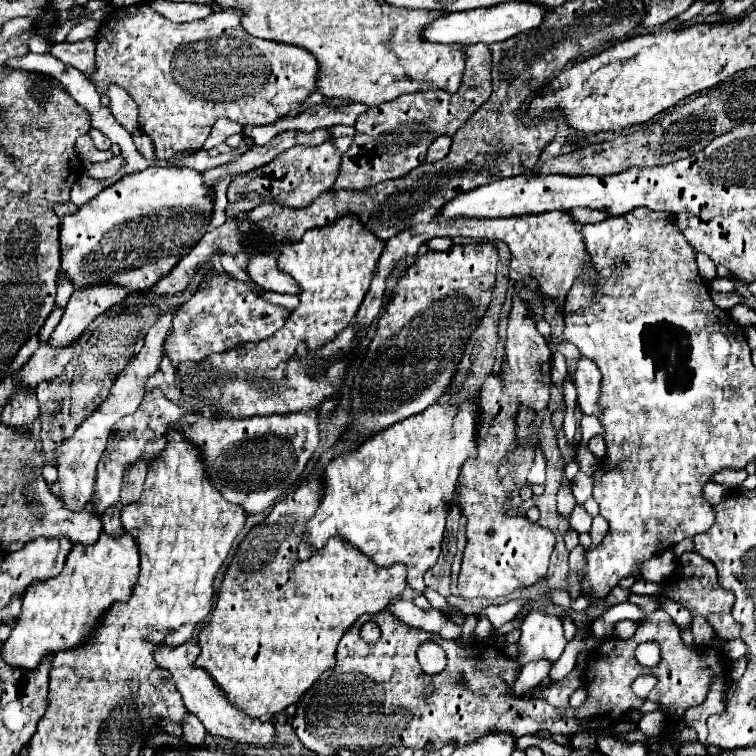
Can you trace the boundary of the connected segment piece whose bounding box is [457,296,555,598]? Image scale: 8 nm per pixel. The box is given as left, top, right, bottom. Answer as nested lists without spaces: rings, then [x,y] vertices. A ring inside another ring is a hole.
[[[515,296],[509,312],[507,346],[501,372],[489,374],[481,388],[479,406],[483,408],[483,420],[479,422],[479,452],[477,460],[463,468],[461,486],[457,490],[457,506],[467,516],[467,546],[459,572],[459,594],[465,598],[505,596],[517,588],[535,584],[545,576],[549,556],[555,548],[555,534],[549,528],[505,512],[515,482],[511,476],[505,476],[503,480],[499,478],[499,464],[503,464],[505,456],[511,456],[517,448],[521,448],[515,434],[519,406],[539,412],[549,404],[553,354],[535,324],[529,302]],[[489,530],[495,534],[489,534]]]

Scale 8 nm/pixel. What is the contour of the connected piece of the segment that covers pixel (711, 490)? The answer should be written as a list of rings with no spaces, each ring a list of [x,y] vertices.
[[[709,482],[709,484],[705,484],[703,494],[705,494],[705,498],[715,506],[715,504],[719,504],[719,502],[723,502],[723,500],[727,498],[727,490],[729,490],[729,488],[725,488],[723,484]]]

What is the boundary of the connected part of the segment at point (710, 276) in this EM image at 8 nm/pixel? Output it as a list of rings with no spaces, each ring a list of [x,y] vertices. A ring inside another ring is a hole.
[[[703,253],[696,254],[696,262],[698,266],[699,275],[706,282],[711,282],[717,278],[717,270],[713,261]]]

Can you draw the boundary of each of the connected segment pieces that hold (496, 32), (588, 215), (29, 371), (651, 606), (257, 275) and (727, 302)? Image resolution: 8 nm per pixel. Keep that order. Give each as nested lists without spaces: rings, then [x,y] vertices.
[[[499,4],[495,8],[477,8],[475,12],[453,12],[429,24],[423,30],[423,38],[439,44],[453,44],[453,42],[459,42],[463,46],[477,42],[493,44],[493,42],[503,42],[519,32],[537,28],[541,24],[543,14],[545,12],[539,12],[539,8],[531,8],[531,4]]]
[[[573,208],[573,210],[569,210],[569,214],[577,224],[587,224],[587,222],[595,224],[595,222],[601,222],[607,218],[607,216],[603,216],[603,212],[593,212],[587,208]]]
[[[49,342],[41,344],[37,352],[31,356],[31,360],[23,366],[23,370],[19,370],[19,376],[15,376],[15,380],[23,380],[23,384],[33,388],[43,380],[51,380],[59,376],[67,366],[67,362],[71,360],[77,344],[79,342],[73,342],[69,346],[59,346],[59,348],[53,348]]]
[[[631,594],[631,596],[629,596],[629,602],[641,606],[641,608],[645,610],[645,616],[649,616],[651,612],[655,612],[655,610],[659,608],[655,596],[639,596],[639,594]]]
[[[259,252],[249,258],[247,264],[247,274],[249,278],[259,284],[263,290],[273,290],[281,294],[295,294],[299,292],[299,286],[291,276],[279,272],[277,268],[277,256],[273,252]]]
[[[729,292],[729,294],[711,294],[711,298],[713,298],[715,306],[719,306],[719,308],[723,308],[723,310],[729,310],[729,308],[733,308],[733,306],[745,302],[745,298],[743,298],[741,294],[737,294],[737,292]]]

